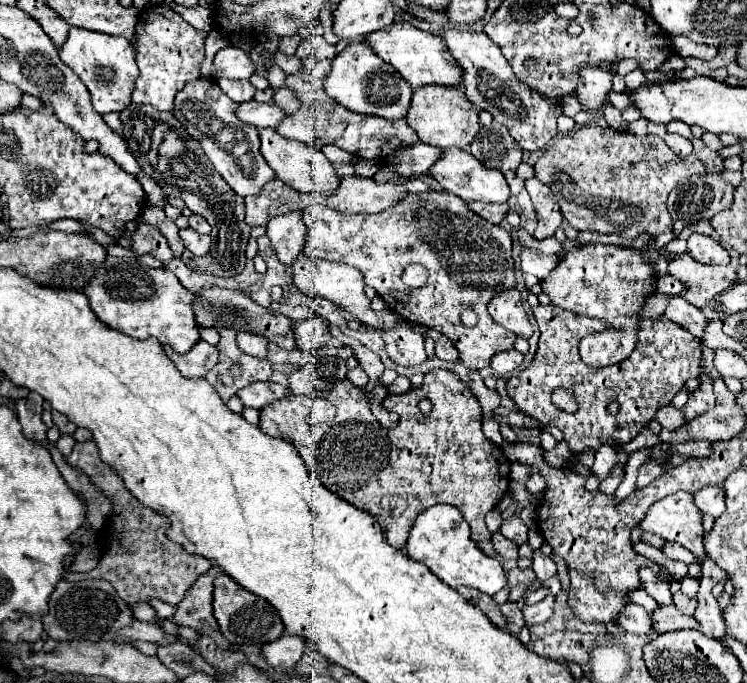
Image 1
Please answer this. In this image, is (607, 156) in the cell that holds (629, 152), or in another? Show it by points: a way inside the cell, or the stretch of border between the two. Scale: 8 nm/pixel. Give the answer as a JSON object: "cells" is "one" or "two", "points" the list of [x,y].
{"cells":"one","points":[[605,158]]}

